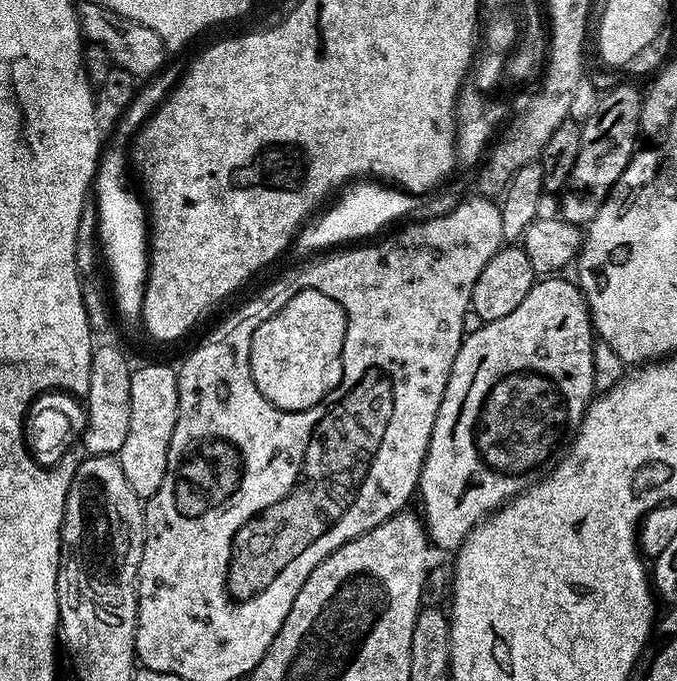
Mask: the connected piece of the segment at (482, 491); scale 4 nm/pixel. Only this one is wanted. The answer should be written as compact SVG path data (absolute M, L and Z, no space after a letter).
M540 278L537 279L536 283L532 285L530 294L526 294L526 298L522 298L522 303L518 305L511 314L506 314L506 318L498 318L497 320L490 320L484 322L480 329L476 329L473 332L467 333L464 340L460 344L460 349L458 350L458 358L454 358L454 366L450 370L450 378L446 382L446 394L442 394L442 402L438 406L438 418L434 418L434 430L430 434L430 446L428 447L428 453L424 459L424 465L420 471L420 483L418 485L418 501L424 507L424 512L422 511L422 519L425 528L428 530L429 541L433 545L436 544L440 548L449 548L449 550L455 550L463 544L466 537L475 530L478 525L483 522L487 516L492 515L497 508L503 506L503 504L508 503L509 500L514 499L519 492L526 491L530 485L535 484L536 481L544 479L549 472L555 468L556 464L560 460L561 456L568 451L569 444L572 443L576 438L576 431L580 428L580 423L584 417L584 412L588 409L588 405L592 403L594 399L594 389L597 387L598 381L596 378L596 367L594 366L594 358L592 357L592 345L594 343L594 329L592 327L592 316L588 313L588 306L584 303L584 296L580 293L579 287L571 279L568 280L556 280L560 278Z

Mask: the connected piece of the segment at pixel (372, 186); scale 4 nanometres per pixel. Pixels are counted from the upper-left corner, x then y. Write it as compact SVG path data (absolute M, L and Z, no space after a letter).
M376 180L353 183L340 195L342 196L334 206L330 207L317 220L310 232L302 230L297 233L292 244L293 253L304 256L375 237L372 235L388 224L400 220L404 216L411 217L423 200L423 197L417 193L405 192L403 189Z

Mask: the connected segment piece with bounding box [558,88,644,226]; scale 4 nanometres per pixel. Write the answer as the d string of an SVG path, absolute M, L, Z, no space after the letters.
M616 88L609 96L605 95L601 99L597 112L582 124L580 130L582 146L578 146L578 162L574 162L574 170L570 170L568 184L558 196L558 200L560 200L559 219L571 224L586 226L592 221L594 214L598 214L598 210L602 210L602 202L606 202L612 187L618 182L618 178L622 178L622 170L626 170L626 166L632 160L633 152L637 151L636 136L641 135L640 115L643 105L644 97L641 89Z

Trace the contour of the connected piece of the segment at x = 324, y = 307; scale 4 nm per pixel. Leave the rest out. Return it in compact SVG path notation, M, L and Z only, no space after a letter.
M304 288L289 297L282 310L270 316L254 332L250 344L250 374L254 386L276 408L287 412L305 412L313 408L342 378L341 352L345 344L345 311L317 288Z

